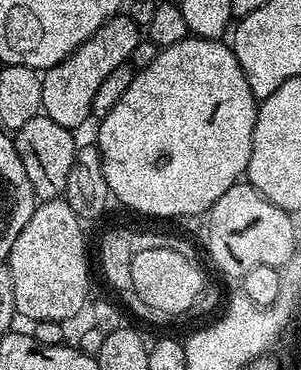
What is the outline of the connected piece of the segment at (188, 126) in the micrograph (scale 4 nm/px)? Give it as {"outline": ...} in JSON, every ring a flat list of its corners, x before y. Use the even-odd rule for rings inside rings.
{"outline":[[192,36,179,40,179,44,161,48,155,60,147,67,138,69,131,80,131,88,120,97,115,108,107,112,105,118,100,119,95,145,101,152,103,160,103,176,107,176,109,193,117,198,125,206,138,210,141,214,158,214,161,218,173,218,176,214,201,214,204,215,231,188,236,182,246,177,251,160,251,140,255,132,255,120,257,119,257,107,259,99,251,92,251,84,247,84,247,75,239,64,239,60,233,55,232,45,216,38,194,38]]}

